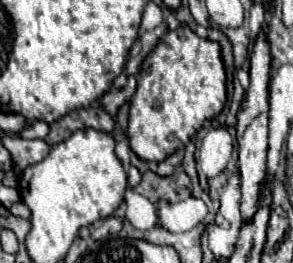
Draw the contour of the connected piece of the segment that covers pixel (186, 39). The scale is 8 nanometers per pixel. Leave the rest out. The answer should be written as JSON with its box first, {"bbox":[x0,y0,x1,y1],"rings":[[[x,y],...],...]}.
{"bbox":[128,25,226,161],"rings":[[[188,25],[168,31],[144,57],[138,89],[130,103],[128,137],[132,151],[144,161],[164,161],[226,103],[226,69],[220,45],[200,39]]]}

